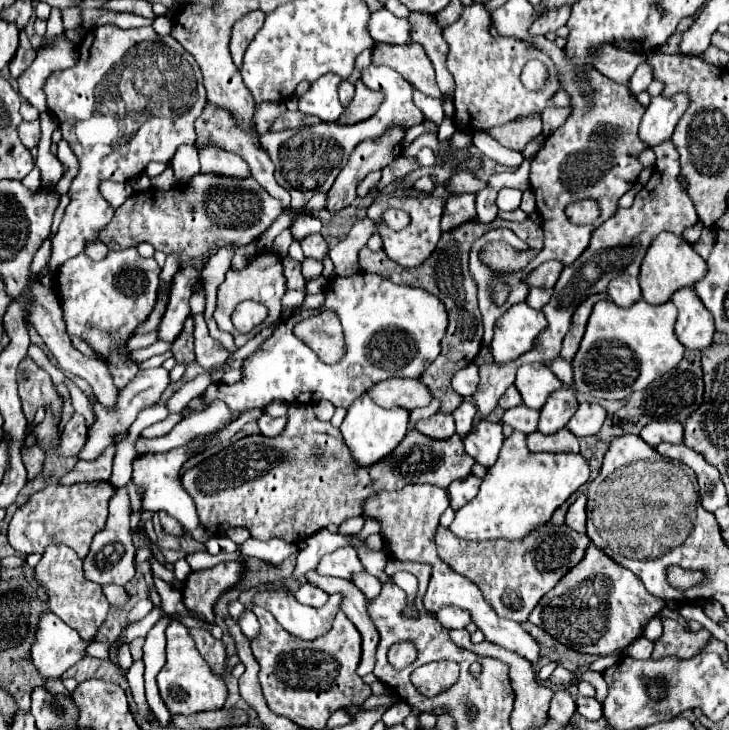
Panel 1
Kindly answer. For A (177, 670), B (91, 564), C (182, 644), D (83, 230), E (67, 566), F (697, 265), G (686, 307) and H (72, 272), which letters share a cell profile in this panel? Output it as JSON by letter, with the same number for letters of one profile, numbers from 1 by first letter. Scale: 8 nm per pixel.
{"A":1,"B":2,"C":1,"D":3,"E":4,"F":5,"G":6,"H":7}

